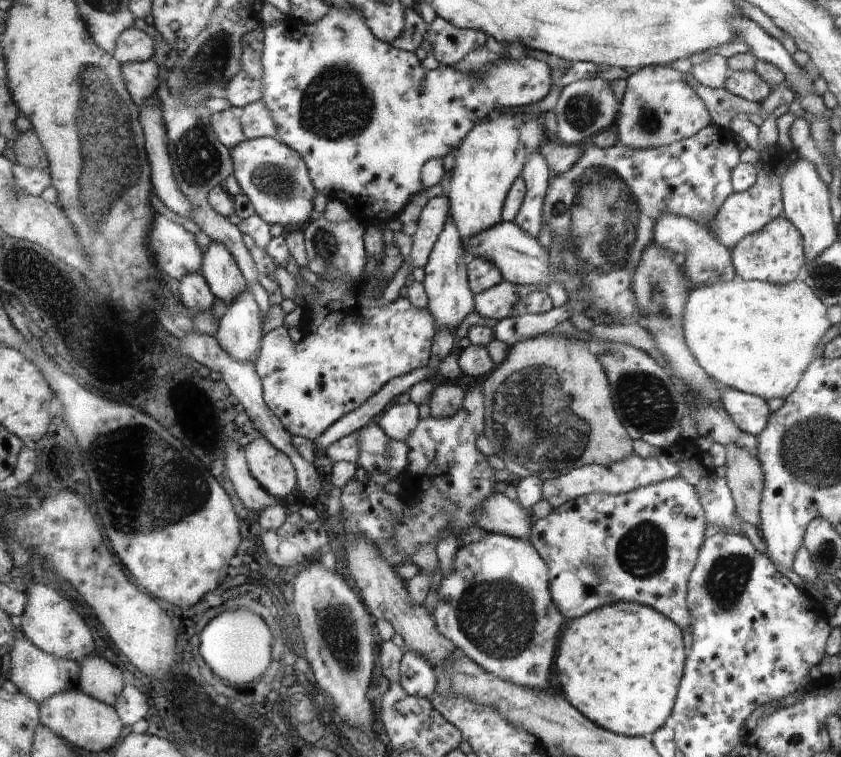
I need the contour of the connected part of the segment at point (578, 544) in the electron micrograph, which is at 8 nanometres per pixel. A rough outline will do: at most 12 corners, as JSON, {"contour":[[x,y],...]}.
{"contour":[[675,476],[533,520],[567,620],[624,601],[684,631],[705,542]]}

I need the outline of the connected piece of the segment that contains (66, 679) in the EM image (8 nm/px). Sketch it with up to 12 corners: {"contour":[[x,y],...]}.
{"contour":[[23,631],[12,654],[18,691],[42,705],[82,690],[81,663],[38,648]]}

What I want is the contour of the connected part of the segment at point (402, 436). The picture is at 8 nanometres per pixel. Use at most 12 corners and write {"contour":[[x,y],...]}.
{"contour":[[416,403],[390,404],[376,420],[390,441],[418,424]]}

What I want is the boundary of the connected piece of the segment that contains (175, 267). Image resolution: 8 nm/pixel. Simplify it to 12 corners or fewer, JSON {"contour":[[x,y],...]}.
{"contour":[[158,215],[151,248],[176,284],[203,272],[195,234]]}

